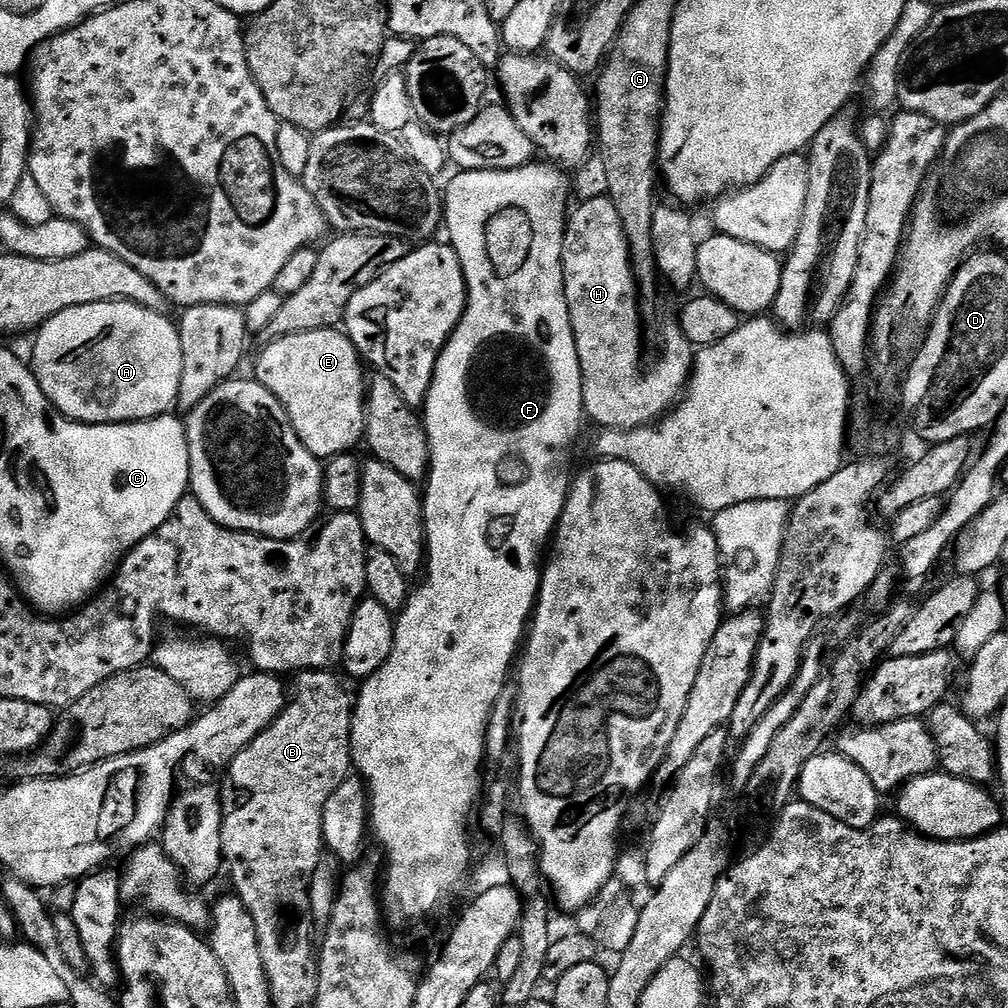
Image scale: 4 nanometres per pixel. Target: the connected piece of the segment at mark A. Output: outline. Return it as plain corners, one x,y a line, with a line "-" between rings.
107,300
94,302
90,306
74,306
70,310
62,310
62,314
54,314
35,333
36,345
32,348
30,367
36,373
38,382
46,394
49,404
67,420
77,420
79,424
132,424
136,420
153,420
156,416
163,416
173,407
178,398
178,386
182,382
182,342
180,329
175,323
167,320
164,312
155,312
129,300

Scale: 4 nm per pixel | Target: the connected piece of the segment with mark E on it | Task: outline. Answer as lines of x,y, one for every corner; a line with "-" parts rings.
339,327
323,328
280,336
277,340
268,340
265,345
256,360
255,379
278,398
302,446
306,446
306,450
310,450
310,454
317,458
331,458
344,452
352,452
355,444
364,440
366,376
364,380
365,365
362,357
347,335

